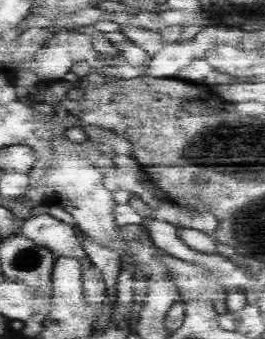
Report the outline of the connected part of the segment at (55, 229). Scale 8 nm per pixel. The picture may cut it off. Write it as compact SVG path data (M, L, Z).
M43 213L31 217L21 227L19 233L25 234L35 242L51 248L57 256L69 252L73 252L78 257L82 254L77 227L65 223L65 221L61 221L50 214Z

